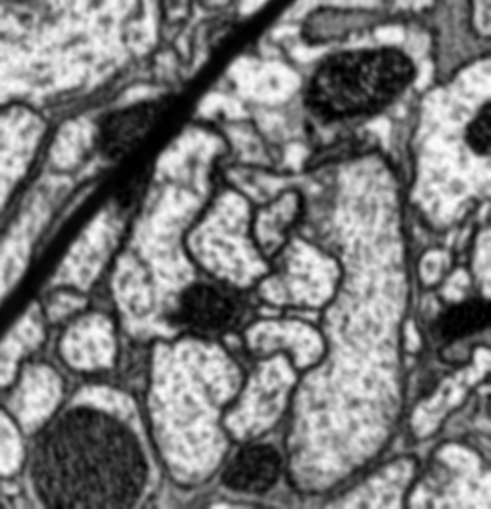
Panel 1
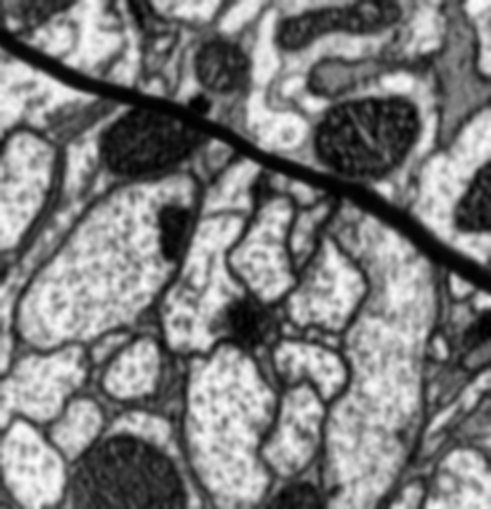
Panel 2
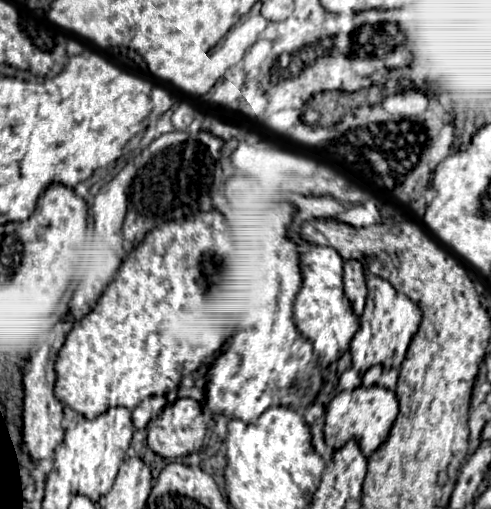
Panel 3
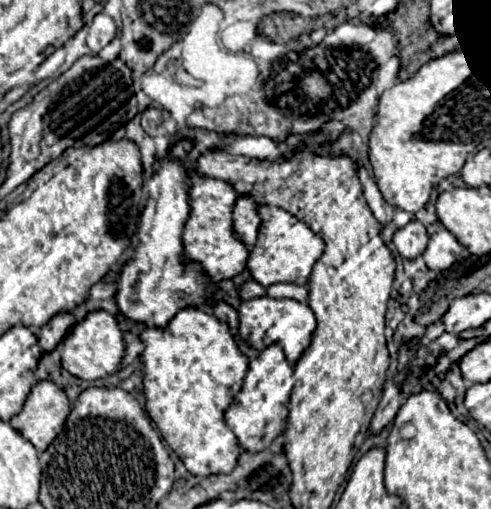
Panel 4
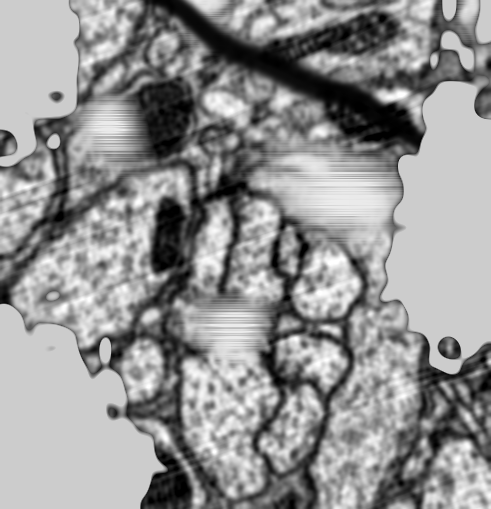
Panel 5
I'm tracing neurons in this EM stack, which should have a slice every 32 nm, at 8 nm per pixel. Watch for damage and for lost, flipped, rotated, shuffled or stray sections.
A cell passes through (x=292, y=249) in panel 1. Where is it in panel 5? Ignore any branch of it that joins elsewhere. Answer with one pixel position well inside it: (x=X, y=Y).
(x=330, y=284)

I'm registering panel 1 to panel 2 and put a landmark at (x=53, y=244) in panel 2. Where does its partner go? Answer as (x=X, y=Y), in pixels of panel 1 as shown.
(x=42, y=217)

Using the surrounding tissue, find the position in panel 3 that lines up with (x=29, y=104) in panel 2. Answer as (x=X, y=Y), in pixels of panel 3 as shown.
(x=64, y=159)

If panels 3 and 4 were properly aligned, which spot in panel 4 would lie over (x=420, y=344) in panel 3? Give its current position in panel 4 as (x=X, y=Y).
(x=326, y=270)

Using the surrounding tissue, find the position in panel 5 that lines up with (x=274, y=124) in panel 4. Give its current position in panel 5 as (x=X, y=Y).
(x=335, y=138)

